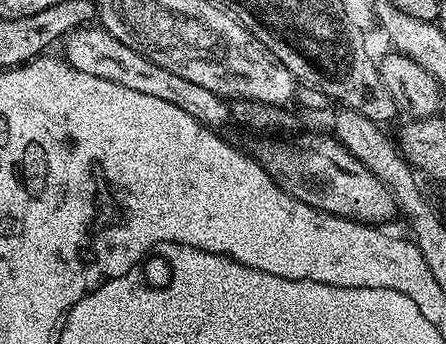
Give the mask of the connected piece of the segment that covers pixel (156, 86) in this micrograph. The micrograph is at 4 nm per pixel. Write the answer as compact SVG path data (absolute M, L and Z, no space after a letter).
M93 27L75 28L65 37L65 44L67 43L65 60L78 73L88 73L97 79L109 79L121 87L127 87L129 91L139 91L141 95L153 96L153 91L171 91L161 83L165 83L165 77L173 77L173 71L153 63L134 45L117 39L106 29L91 28Z

